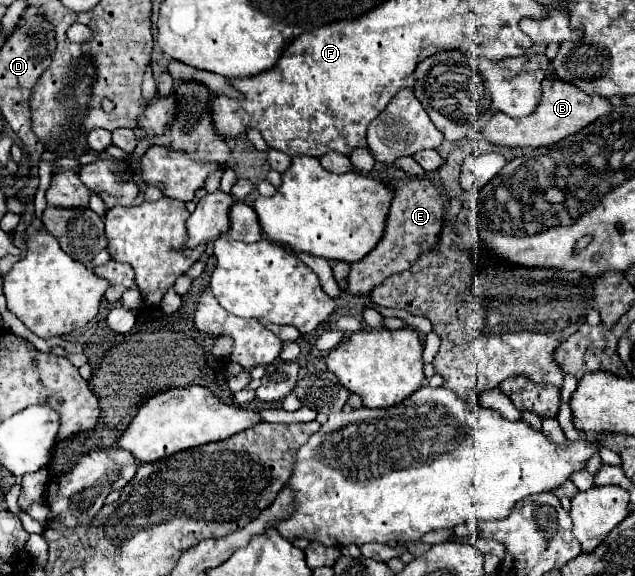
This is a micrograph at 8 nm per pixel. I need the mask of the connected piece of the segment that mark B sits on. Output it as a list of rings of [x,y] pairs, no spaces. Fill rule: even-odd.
[[[546,78],[542,84],[542,98],[540,104],[536,108],[536,114],[524,118],[524,120],[512,120],[510,116],[498,114],[494,116],[482,130],[482,138],[492,142],[492,144],[502,144],[502,146],[530,146],[530,148],[538,148],[538,146],[548,146],[554,144],[578,130],[582,130],[584,126],[588,126],[590,122],[594,122],[598,116],[608,112],[608,100],[602,96],[588,96],[586,92],[580,92],[576,86],[566,84],[562,80],[550,80]]]

